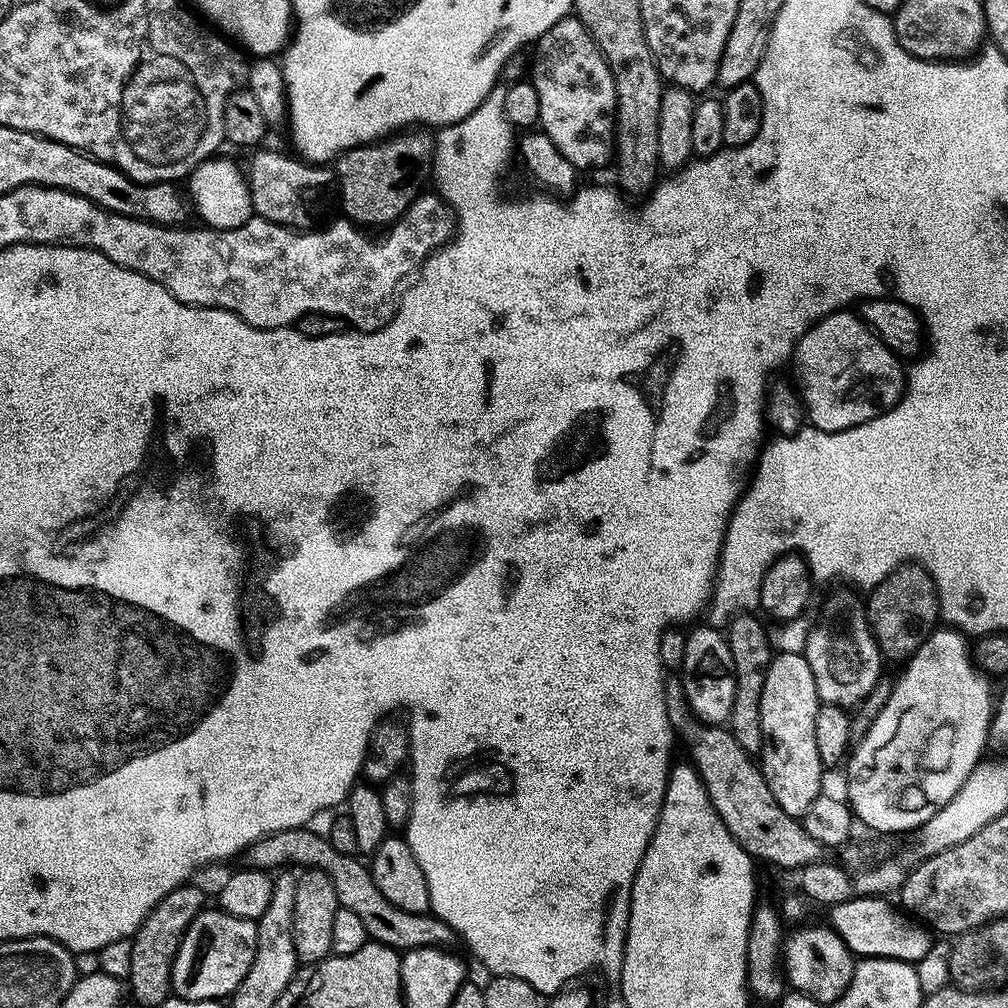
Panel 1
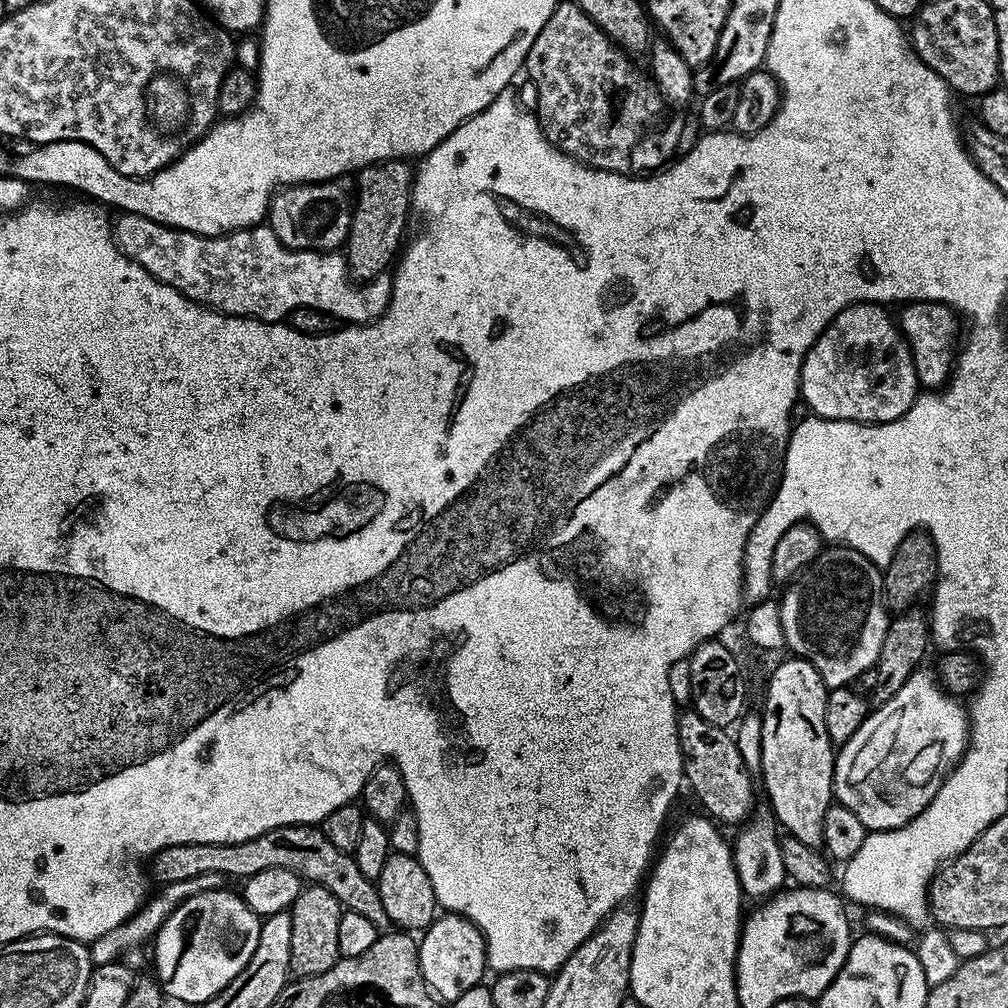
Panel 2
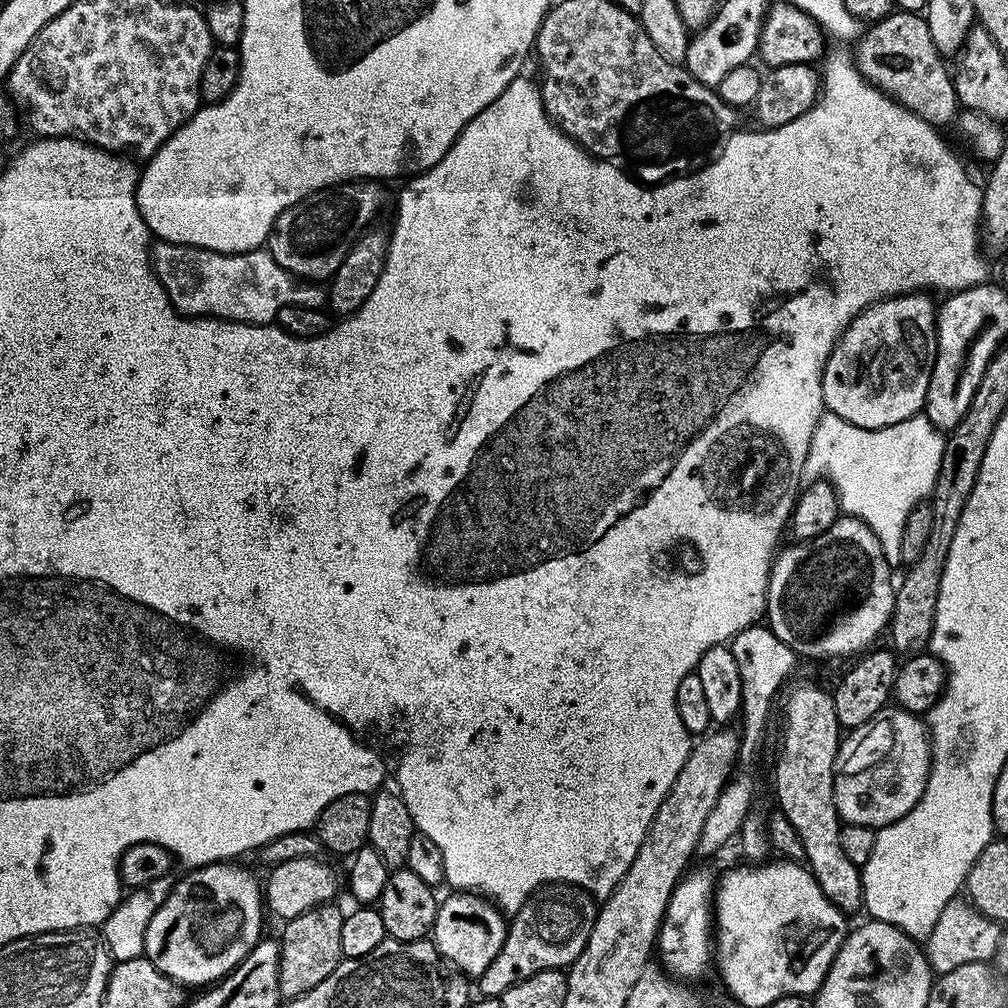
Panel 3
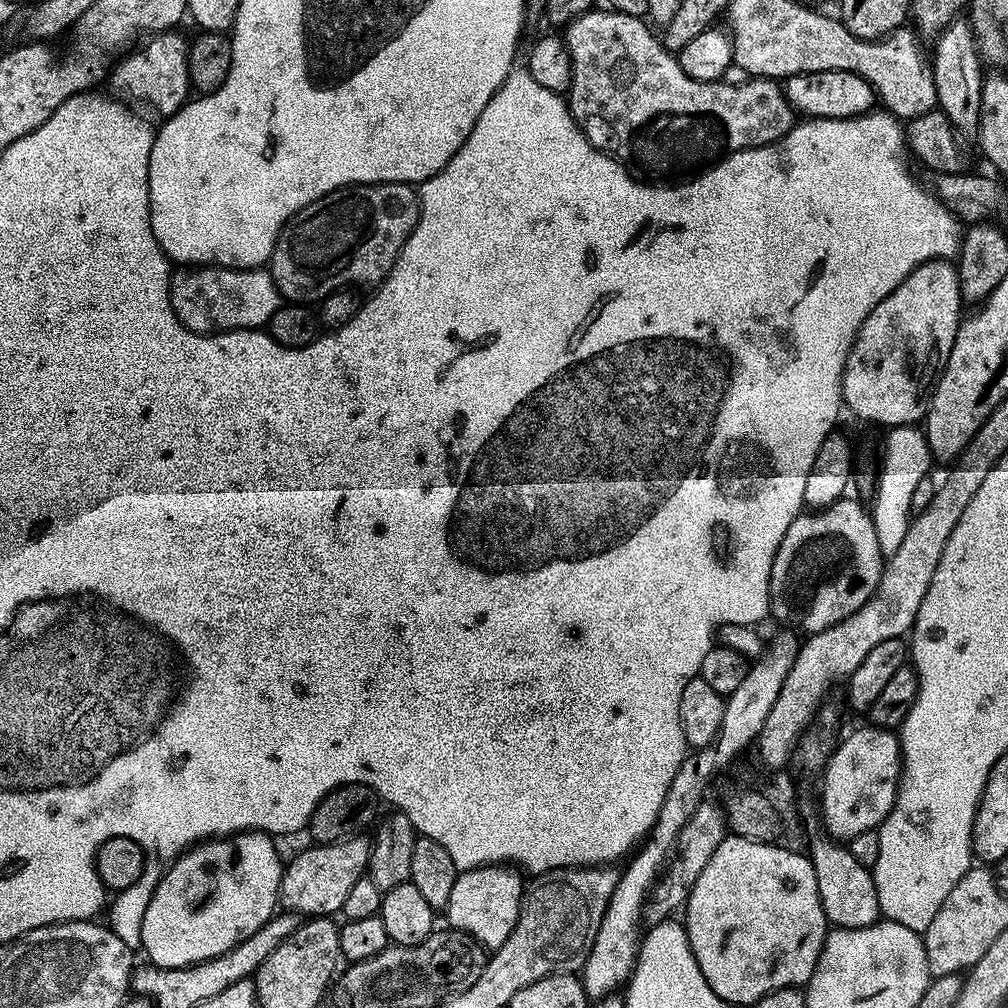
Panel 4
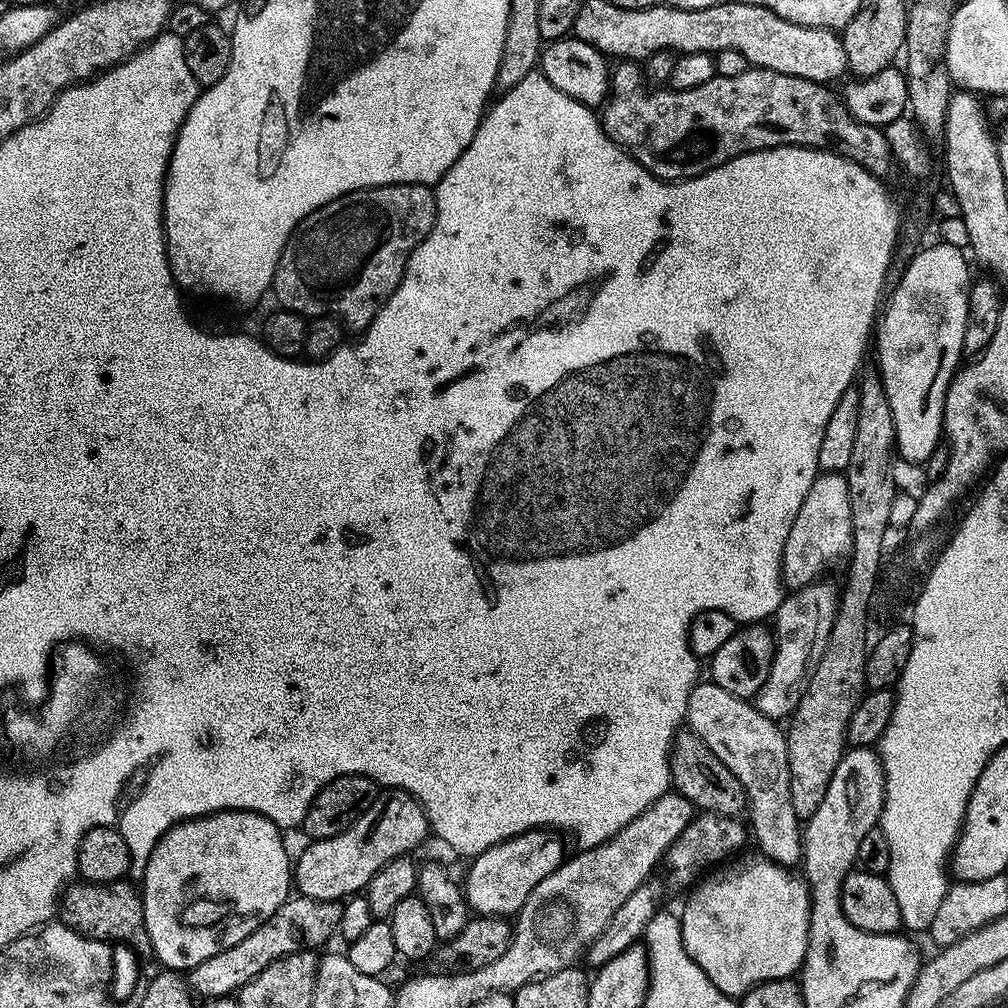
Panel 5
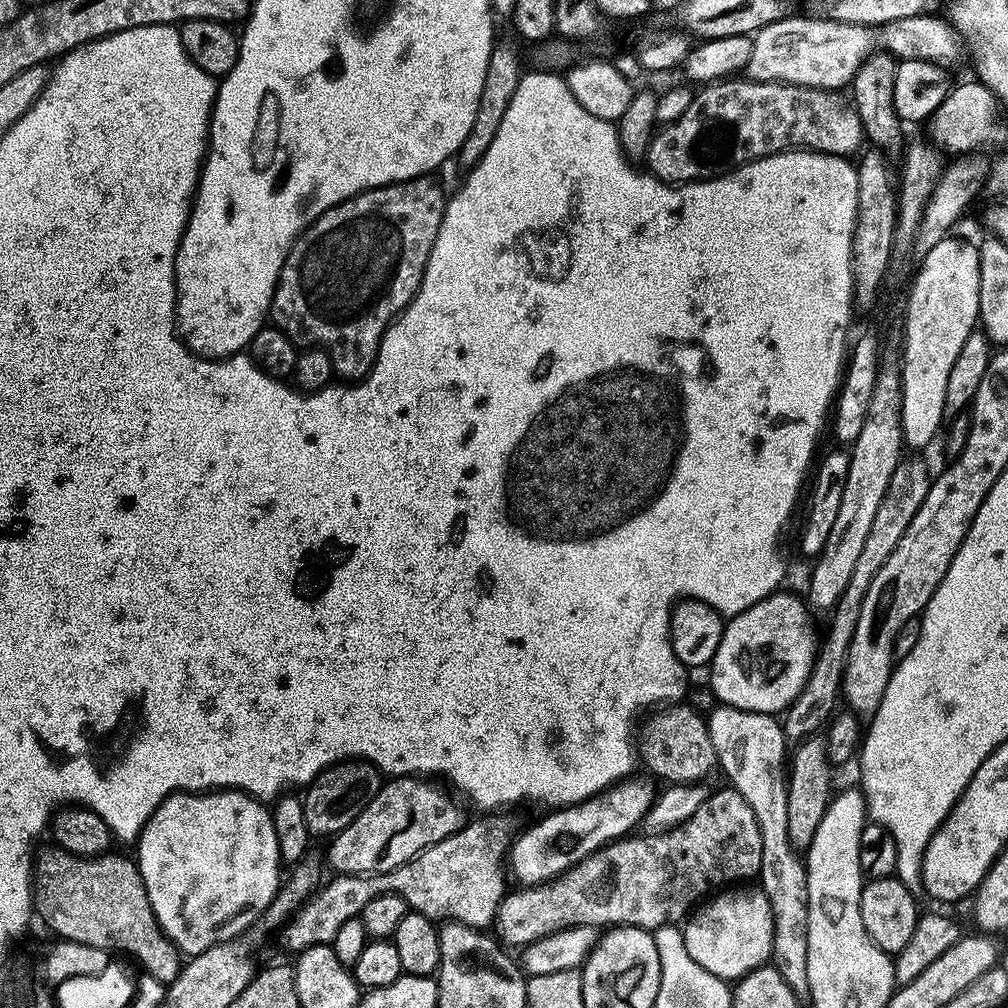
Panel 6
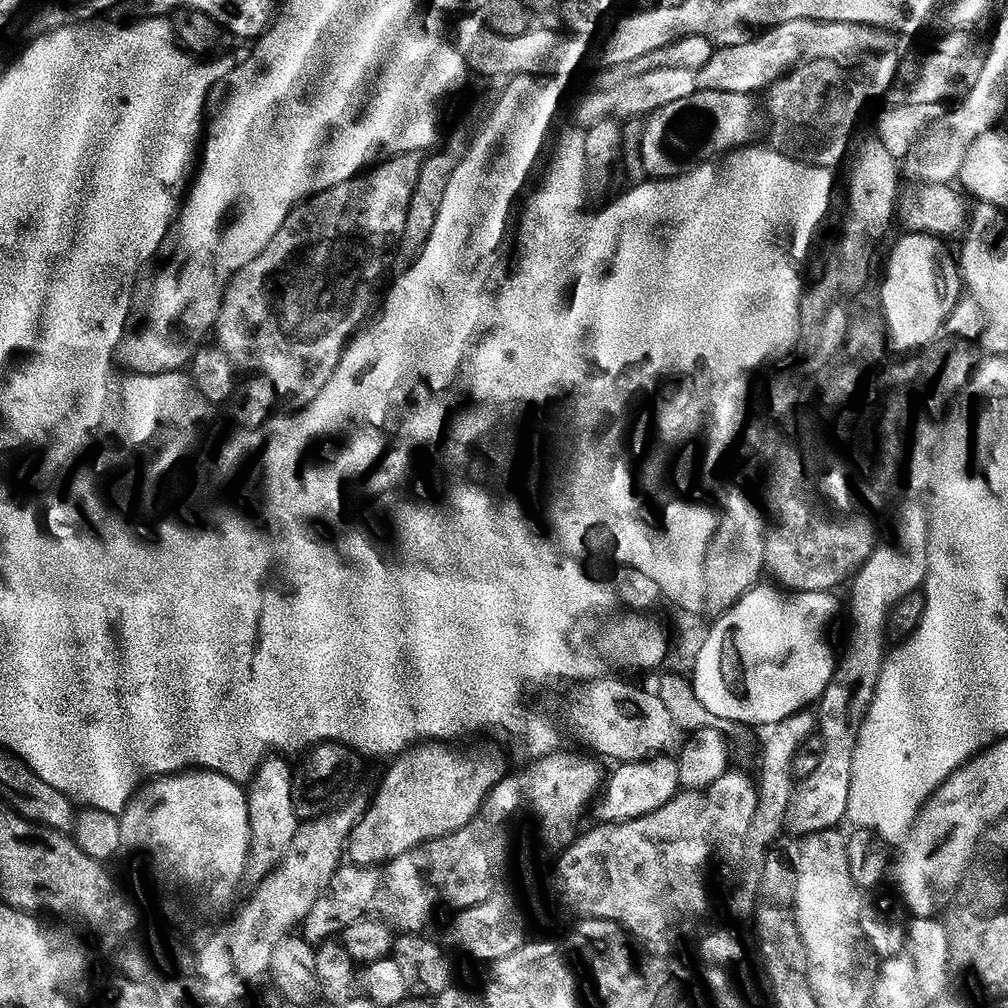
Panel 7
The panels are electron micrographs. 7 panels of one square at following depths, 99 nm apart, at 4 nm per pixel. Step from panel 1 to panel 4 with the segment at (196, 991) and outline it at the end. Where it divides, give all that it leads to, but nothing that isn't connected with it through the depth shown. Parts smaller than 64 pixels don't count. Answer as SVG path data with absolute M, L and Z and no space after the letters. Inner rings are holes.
M238 832L234 836L223 838L213 838L201 843L192 845L187 852L183 852L175 860L171 861L163 869L158 890L154 890L154 898L150 898L150 907L146 909L146 918L142 918L142 952L145 952L147 959L160 968L185 968L191 964L197 964L203 960L212 960L216 956L226 954L231 948L237 948L242 941L250 938L254 933L259 932L263 924L267 924L272 919L278 908L280 899L280 879L284 873L284 864L280 856L276 853L277 841L266 832Z

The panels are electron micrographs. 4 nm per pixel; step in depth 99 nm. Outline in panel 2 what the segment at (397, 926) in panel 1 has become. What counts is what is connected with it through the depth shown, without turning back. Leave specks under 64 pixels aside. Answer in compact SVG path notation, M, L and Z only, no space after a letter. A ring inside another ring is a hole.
M314 824L278 826L274 830L266 830L266 834L258 834L258 838L250 838L246 842L234 842L233 844L169 844L150 860L151 875L154 880L154 875L156 875L157 885L160 886L174 882L186 882L190 878L199 876L213 878L212 876L224 875L247 878L259 874L262 870L278 870L279 868L285 868L298 874L301 881L311 882L330 890L330 894L334 894L334 898L338 898L338 902L347 911L364 915L369 922L374 922L377 930L389 927L386 910L382 910L382 898L378 894L375 883L370 878L366 878L366 874L362 874L362 870L358 870L355 855L338 850L338 846L334 846L334 842L330 842L330 838L326 838L323 827Z

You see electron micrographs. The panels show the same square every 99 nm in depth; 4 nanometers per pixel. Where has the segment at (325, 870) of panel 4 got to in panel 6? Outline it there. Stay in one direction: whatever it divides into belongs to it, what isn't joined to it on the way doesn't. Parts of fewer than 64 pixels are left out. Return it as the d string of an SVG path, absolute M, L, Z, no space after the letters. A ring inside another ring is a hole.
M398 776L381 783L378 794L368 803L366 810L362 810L362 814L358 814L358 818L354 818L350 826L331 837L329 844L332 845L328 848L329 866L336 872L344 872L345 877L392 871L402 867L407 860L413 860L419 852L425 852L430 846L442 842L450 834L463 828L466 817L439 786L441 787L439 783L431 779L416 776Z

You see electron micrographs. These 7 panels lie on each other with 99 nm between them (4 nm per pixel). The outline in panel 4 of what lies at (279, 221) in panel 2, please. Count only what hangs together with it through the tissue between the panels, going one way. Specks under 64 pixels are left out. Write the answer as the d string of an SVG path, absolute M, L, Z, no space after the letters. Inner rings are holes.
M349 184L347 188L339 188L322 198L318 198L310 206L306 206L300 212L296 212L289 220L284 223L283 230L278 234L276 245L272 251L270 261L270 271L272 281L276 283L276 289L281 297L288 302L319 302L332 292L338 292L347 289L349 286L355 286L357 289L368 288L375 289L384 281L384 277L392 271L394 262L402 250L402 246L408 241L408 236L414 230L414 226L420 217L420 197L417 189L411 184Z

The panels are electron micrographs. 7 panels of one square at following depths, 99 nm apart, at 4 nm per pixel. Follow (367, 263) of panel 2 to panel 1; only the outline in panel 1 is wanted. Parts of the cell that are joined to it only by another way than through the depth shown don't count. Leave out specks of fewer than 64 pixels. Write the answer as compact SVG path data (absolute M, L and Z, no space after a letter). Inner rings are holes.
M408 130L362 148L349 148L335 161L334 180L340 183L343 215L353 224L376 228L372 230L391 226L421 195L420 180L429 179L432 171L434 140L420 132Z

